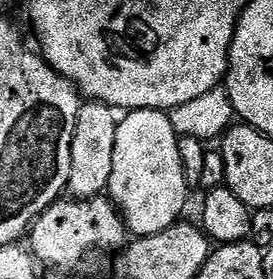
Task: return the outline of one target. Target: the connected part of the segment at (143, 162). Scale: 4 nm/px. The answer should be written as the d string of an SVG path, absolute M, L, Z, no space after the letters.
M132 109L126 114L127 118L122 118L119 121L117 127L117 147L113 147L113 175L109 179L107 184L107 193L112 201L115 202L120 213L123 214L123 222L127 224L128 230L136 238L140 237L152 237L157 235L161 231L165 231L169 226L176 224L180 220L179 217L183 213L183 208L187 205L187 192L189 192L189 186L187 184L187 176L183 170L183 164L181 163L181 151L179 150L179 138L180 136L175 133L174 127L171 123L171 118L164 110L161 109Z

